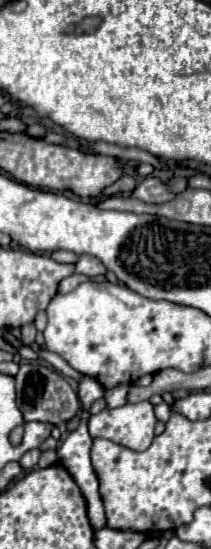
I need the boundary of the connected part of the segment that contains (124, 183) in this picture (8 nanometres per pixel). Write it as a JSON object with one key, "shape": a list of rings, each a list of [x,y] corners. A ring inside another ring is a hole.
{"shape":[[[123,175],[121,179],[117,179],[113,185],[105,187],[103,189],[103,195],[109,197],[109,195],[115,195],[115,193],[131,193],[131,189],[135,189],[135,179],[131,175]]]}

